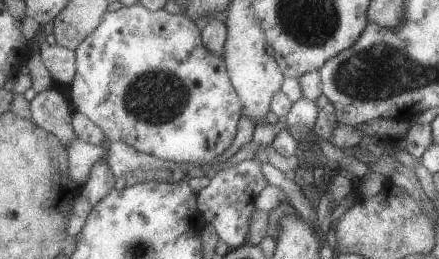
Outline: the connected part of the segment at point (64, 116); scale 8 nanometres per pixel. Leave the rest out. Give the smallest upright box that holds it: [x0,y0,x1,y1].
[29,88,74,149]

